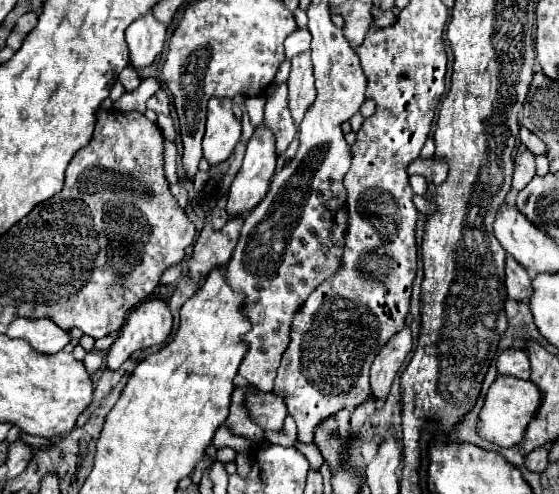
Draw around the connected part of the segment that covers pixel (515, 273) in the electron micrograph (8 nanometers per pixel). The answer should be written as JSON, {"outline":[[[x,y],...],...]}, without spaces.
{"outline":[[[507,257],[505,273],[507,273],[507,279],[505,279],[507,297],[513,299],[513,301],[529,301],[531,291],[533,291],[531,275],[517,261],[513,261],[511,257]]]}

